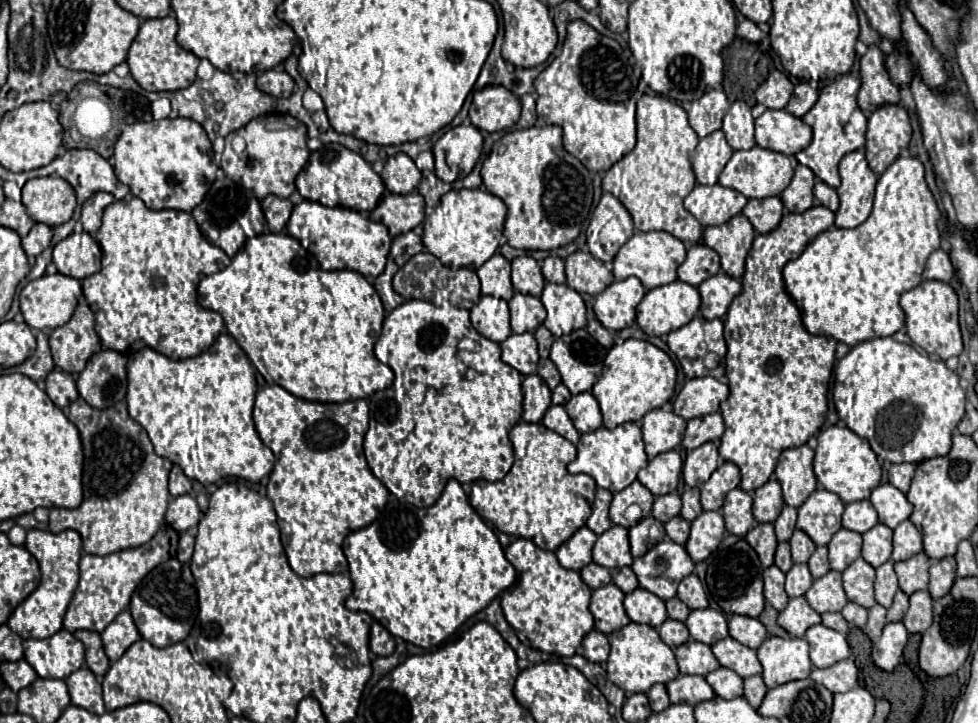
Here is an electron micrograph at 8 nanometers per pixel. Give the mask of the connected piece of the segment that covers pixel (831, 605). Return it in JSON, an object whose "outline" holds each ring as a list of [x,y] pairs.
{"outline":[[[828,571],[824,577],[814,581],[814,585],[806,591],[804,597],[818,613],[842,611],[842,607],[848,603],[846,593],[842,589],[842,573]]]}

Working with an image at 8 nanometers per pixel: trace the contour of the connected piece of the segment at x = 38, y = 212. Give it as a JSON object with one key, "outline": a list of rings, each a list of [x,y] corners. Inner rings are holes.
{"outline":[[[36,177],[22,187],[22,203],[32,221],[58,227],[72,217],[76,193],[62,177]]]}

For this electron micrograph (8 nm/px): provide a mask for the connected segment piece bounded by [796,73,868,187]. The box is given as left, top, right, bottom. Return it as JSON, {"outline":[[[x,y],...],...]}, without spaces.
{"outline":[[[850,73],[838,77],[836,81],[832,81],[830,85],[826,85],[820,91],[820,97],[816,101],[816,105],[802,117],[802,121],[806,125],[812,127],[814,137],[812,143],[802,149],[800,153],[796,153],[796,159],[810,167],[814,171],[814,175],[828,183],[830,187],[838,187],[840,185],[840,175],[838,175],[838,163],[840,159],[850,153],[856,151],[860,147],[864,147],[864,135],[866,135],[866,115],[860,111],[856,97],[858,97],[858,89],[860,89],[860,81],[854,79]]]}

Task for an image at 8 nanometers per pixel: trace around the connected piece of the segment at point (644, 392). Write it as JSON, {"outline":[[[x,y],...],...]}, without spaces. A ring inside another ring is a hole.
{"outline":[[[626,339],[622,345],[614,345],[606,359],[604,371],[596,381],[592,395],[598,399],[604,427],[614,429],[626,421],[640,421],[648,411],[662,407],[672,399],[676,387],[676,365],[656,345],[640,339]]]}

